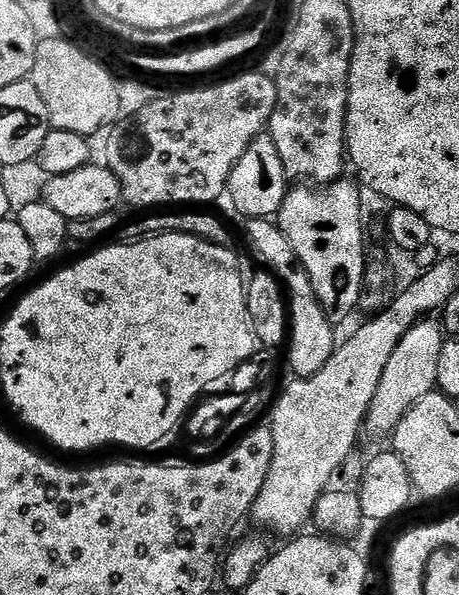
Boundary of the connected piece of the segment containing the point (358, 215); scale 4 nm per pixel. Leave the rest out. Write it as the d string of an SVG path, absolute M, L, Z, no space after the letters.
M344 176L339 181L331 182L327 186L292 185L288 189L284 203L281 204L277 215L281 232L285 232L285 236L289 236L289 244L293 244L293 252L297 252L297 256L313 284L313 292L317 292L317 300L332 324L342 324L351 313L359 309L359 297L367 267L368 251L363 250L363 198L359 195L360 187L354 181L351 183L349 178Z

